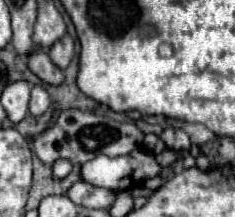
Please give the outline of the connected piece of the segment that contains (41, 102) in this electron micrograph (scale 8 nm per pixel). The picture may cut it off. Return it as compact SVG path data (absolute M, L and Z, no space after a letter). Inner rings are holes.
M33 86L31 90L31 100L29 100L29 114L31 116L41 116L51 104L49 94L45 92L43 86Z

